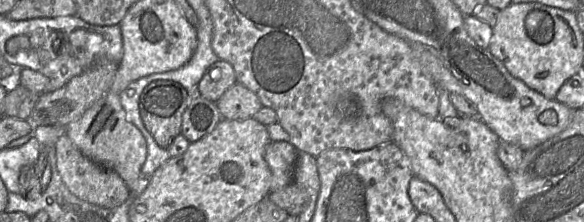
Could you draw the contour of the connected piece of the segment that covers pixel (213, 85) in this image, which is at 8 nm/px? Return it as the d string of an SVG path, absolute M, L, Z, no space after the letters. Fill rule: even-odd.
M217 61L204 74L196 93L217 103L224 93L237 83L233 66L226 61Z

